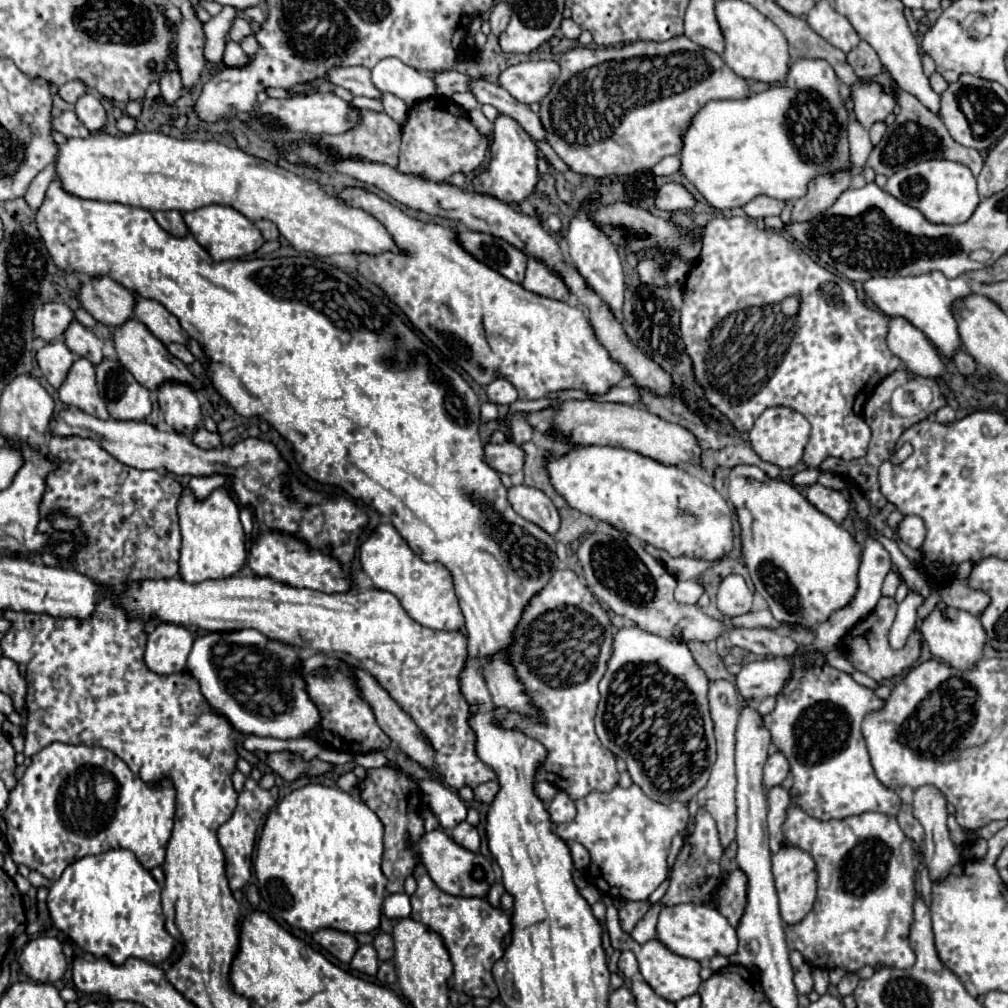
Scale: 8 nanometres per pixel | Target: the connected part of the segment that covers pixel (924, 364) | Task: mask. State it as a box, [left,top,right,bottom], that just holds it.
[888,317,946,379]

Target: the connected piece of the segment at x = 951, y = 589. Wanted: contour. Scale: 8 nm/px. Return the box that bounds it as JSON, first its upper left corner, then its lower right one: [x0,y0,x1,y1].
[940,561,990,615]

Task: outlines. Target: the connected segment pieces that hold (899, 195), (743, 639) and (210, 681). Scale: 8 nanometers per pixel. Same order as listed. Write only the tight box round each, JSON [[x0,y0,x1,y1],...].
[[886,159,980,225],[728,627,798,657],[186,629,320,739]]

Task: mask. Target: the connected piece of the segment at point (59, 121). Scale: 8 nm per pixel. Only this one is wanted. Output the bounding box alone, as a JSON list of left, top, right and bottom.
[52,111,88,137]

